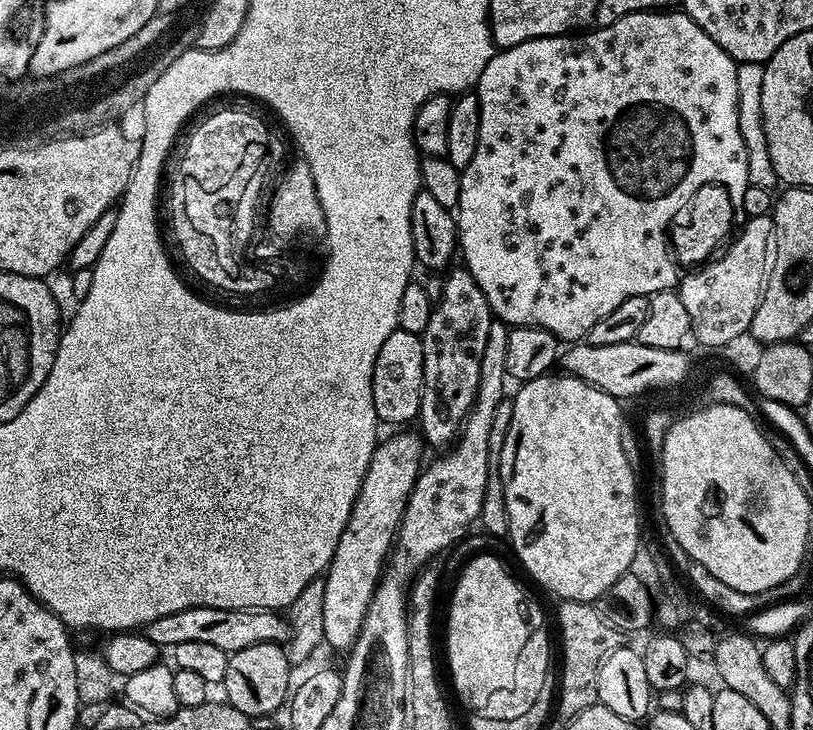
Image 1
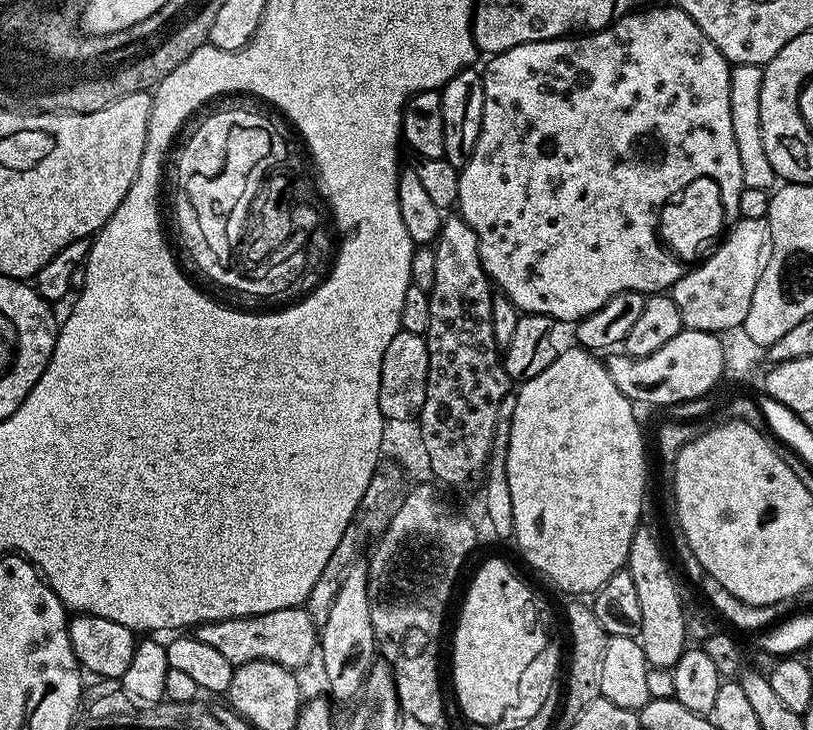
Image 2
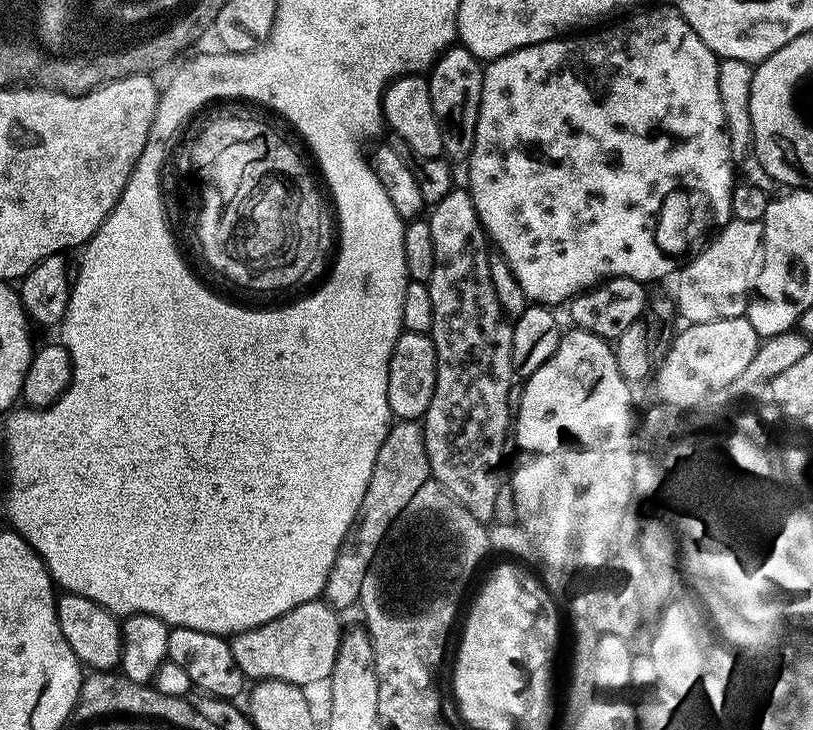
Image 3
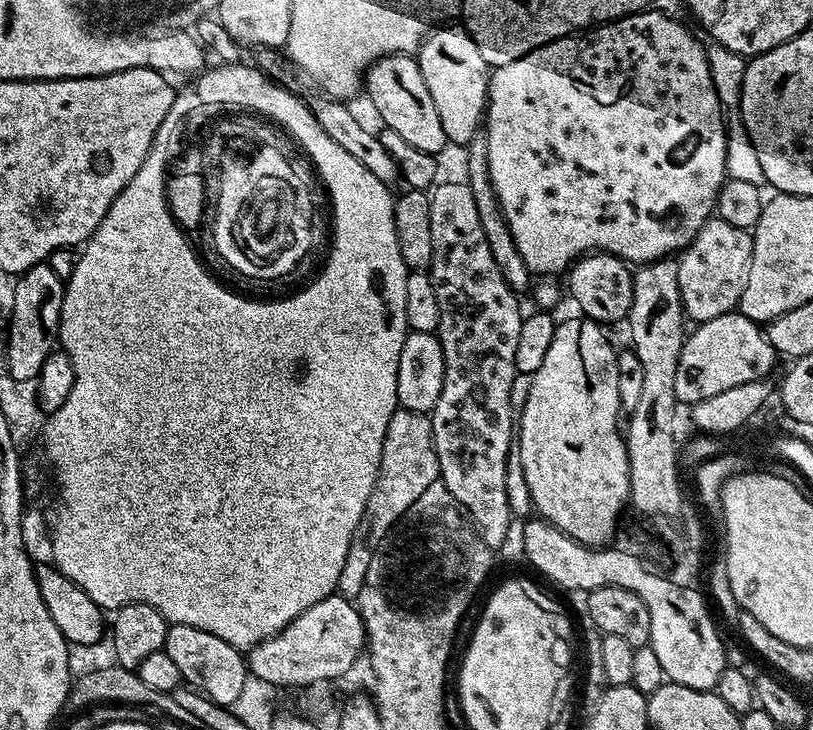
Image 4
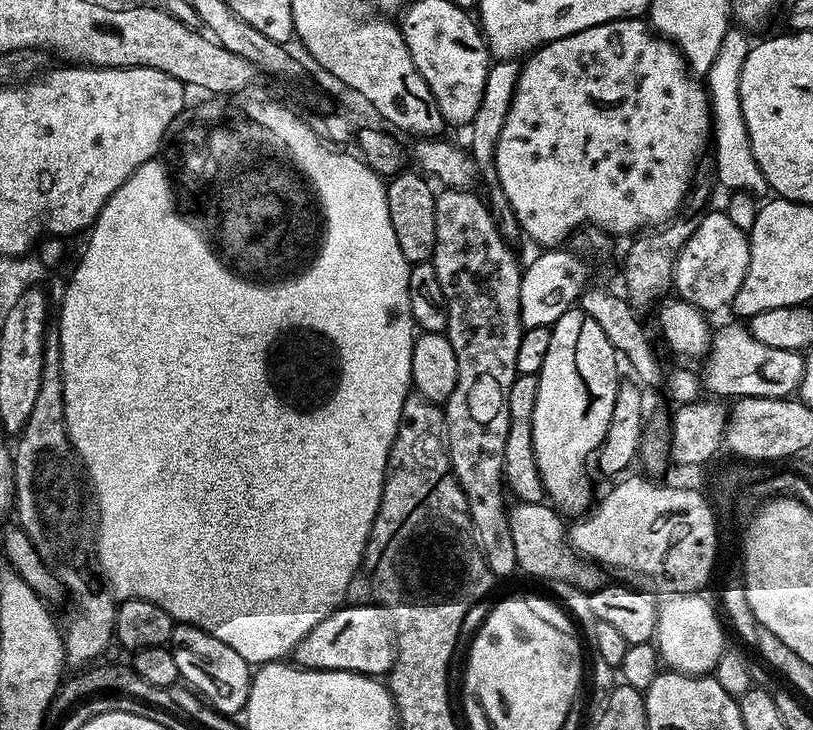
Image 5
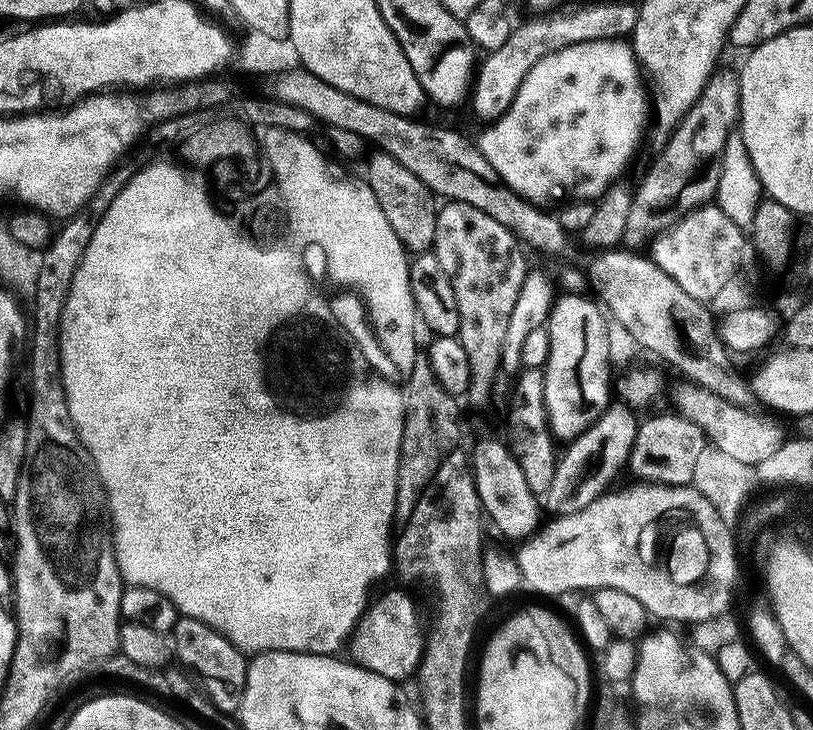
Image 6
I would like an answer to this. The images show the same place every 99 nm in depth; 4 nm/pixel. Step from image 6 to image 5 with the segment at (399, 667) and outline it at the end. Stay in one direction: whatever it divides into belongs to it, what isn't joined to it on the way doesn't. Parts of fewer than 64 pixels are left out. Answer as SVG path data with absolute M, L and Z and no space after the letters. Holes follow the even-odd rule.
M375 603L341 606L331 612L296 647L294 660L301 668L321 668L323 672L358 672L361 676L383 677L396 661L396 641L385 609Z

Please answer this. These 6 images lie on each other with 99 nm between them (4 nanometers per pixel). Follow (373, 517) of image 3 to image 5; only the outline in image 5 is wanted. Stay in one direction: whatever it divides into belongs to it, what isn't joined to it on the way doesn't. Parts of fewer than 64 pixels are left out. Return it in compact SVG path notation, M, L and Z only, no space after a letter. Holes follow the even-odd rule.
M410 394L402 406L400 425L388 455L388 465L384 475L384 489L382 502L378 506L378 514L372 523L368 548L364 551L364 564L375 565L376 559L386 550L390 538L406 522L406 518L414 511L414 506L438 486L444 476L449 475L448 450L444 438L444 410L441 405L435 404L419 394Z

